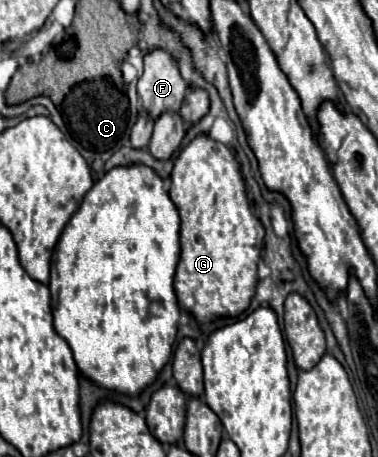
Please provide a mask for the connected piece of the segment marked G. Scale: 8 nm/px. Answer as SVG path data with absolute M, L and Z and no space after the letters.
M199 133L175 159L169 195L181 215L181 257L175 273L181 309L189 311L197 323L243 313L259 281L257 263L265 229L247 199L235 151Z

